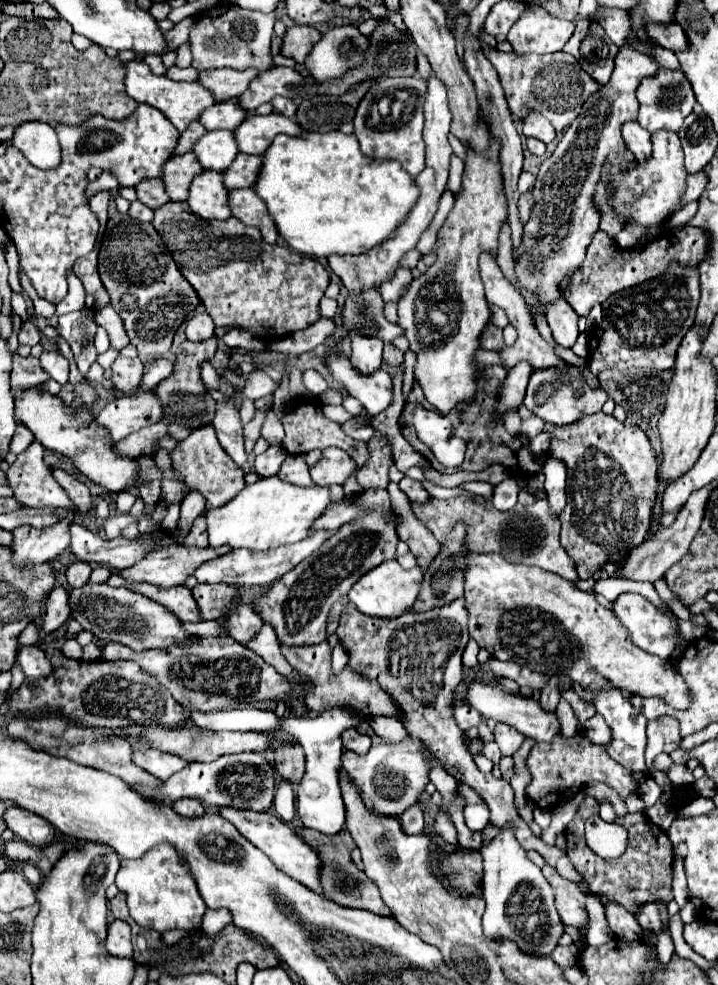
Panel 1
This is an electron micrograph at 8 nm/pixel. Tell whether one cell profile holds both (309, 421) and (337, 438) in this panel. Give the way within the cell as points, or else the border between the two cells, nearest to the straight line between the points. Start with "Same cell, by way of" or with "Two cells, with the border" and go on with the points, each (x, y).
Same cell, by way of (324, 430)

